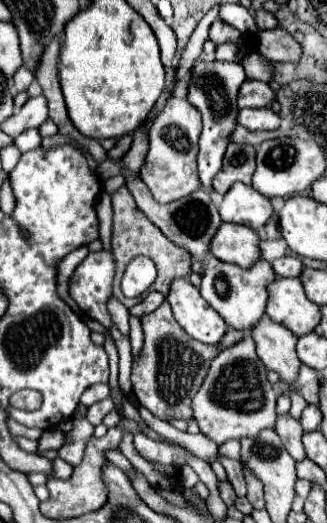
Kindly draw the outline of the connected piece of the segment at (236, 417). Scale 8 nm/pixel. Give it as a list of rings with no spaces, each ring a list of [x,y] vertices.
[[[250,335],[222,349],[214,357],[202,387],[192,399],[192,419],[198,423],[200,431],[208,435],[208,439],[212,439],[216,445],[222,445],[228,439],[256,437],[262,429],[274,427],[276,393],[266,379],[264,363],[260,363]]]

